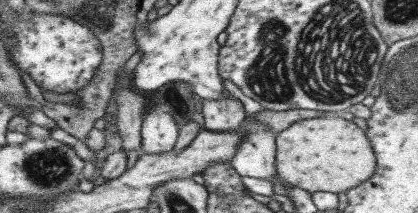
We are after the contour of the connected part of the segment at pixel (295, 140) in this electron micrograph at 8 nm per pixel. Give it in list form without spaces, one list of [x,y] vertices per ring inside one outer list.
[[[335,114],[295,121],[276,134],[275,168],[281,178],[307,192],[347,192],[377,169],[375,152],[365,131]]]

